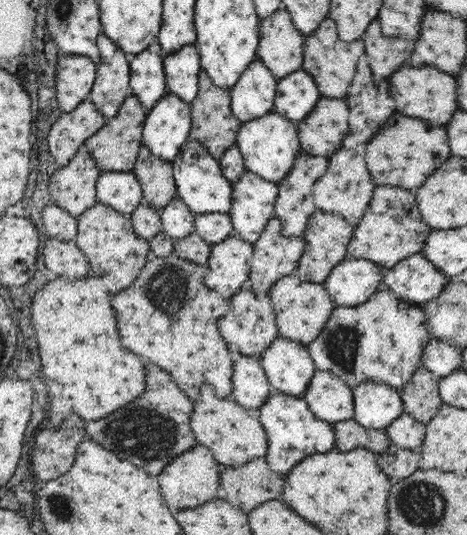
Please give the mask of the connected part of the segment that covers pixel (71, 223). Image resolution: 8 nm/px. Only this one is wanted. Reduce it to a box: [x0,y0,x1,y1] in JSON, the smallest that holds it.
[43,204,78,242]

